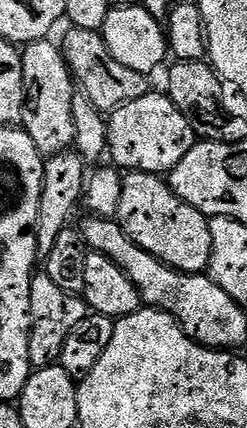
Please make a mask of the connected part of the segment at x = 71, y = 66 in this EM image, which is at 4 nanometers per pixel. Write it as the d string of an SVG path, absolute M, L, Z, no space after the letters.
M73 28L67 32L62 40L62 48L68 70L72 72L72 80L76 82L79 92L90 95L94 107L108 115L113 109L134 103L134 99L142 99L142 95L150 92L149 78L145 74L125 67L118 63L118 59L114 59L114 55L110 55L110 47L106 47L103 32Z

